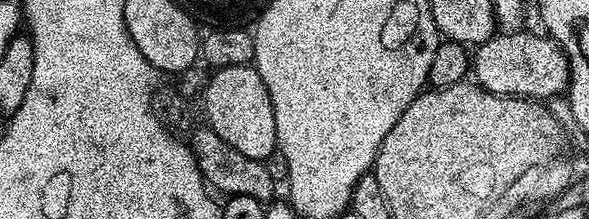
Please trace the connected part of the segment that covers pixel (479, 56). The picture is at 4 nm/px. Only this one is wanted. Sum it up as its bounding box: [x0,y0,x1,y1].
[470,29,568,99]

